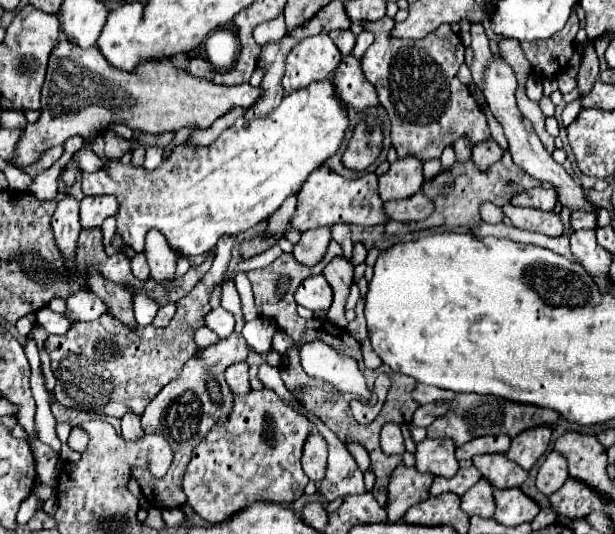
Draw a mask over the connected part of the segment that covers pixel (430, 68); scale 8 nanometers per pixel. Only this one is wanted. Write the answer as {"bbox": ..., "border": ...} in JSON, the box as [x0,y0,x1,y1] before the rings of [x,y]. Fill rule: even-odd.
{"bbox":[361,17,491,161],"border":[[[391,17],[361,25],[375,35],[373,45],[361,59],[361,69],[379,91],[379,101],[391,119],[391,141],[399,157],[415,155],[427,161],[441,157],[443,149],[463,135],[473,143],[491,137],[479,103],[471,97],[467,85],[459,85],[457,71],[463,65],[465,47],[449,25],[437,27],[423,39],[395,39],[391,35],[391,27],[395,25]]]}

